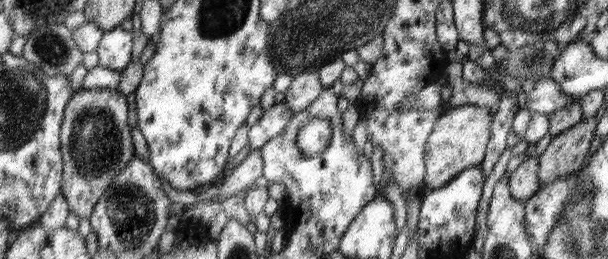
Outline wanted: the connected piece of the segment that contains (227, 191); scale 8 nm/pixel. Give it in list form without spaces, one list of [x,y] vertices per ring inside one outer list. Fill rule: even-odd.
[[[251,150],[249,156],[237,165],[231,167],[220,181],[219,196],[234,198],[241,191],[247,191],[255,181],[263,176],[263,159],[260,150]]]

